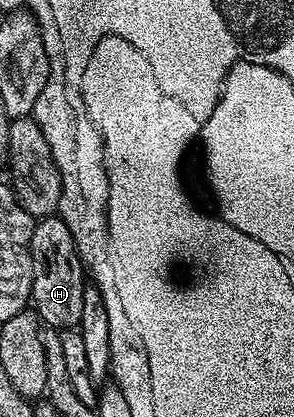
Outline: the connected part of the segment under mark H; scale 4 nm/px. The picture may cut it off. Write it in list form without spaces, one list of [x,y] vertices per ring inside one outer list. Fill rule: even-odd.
[[[59,215],[39,218],[32,227],[30,248],[33,267],[31,308],[45,326],[52,326],[59,331],[77,328],[82,319],[86,270],[70,235],[70,227],[66,227]]]

